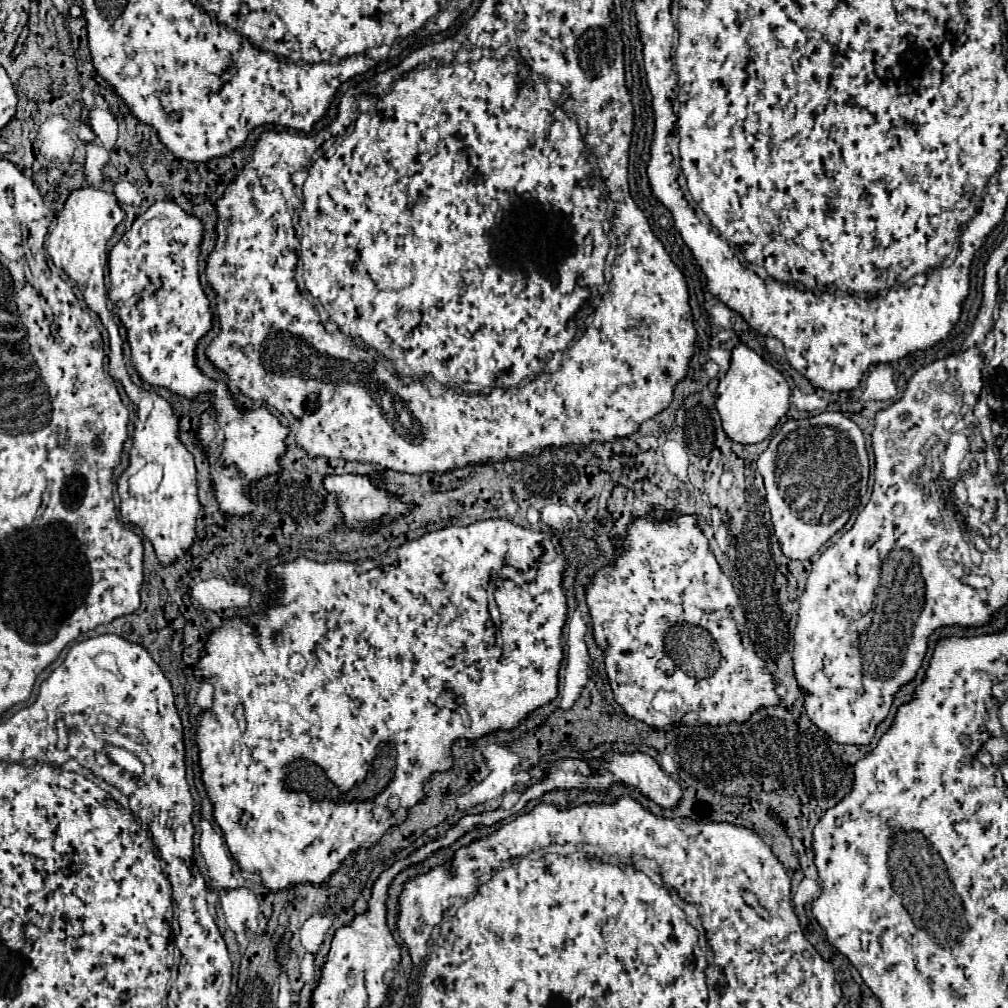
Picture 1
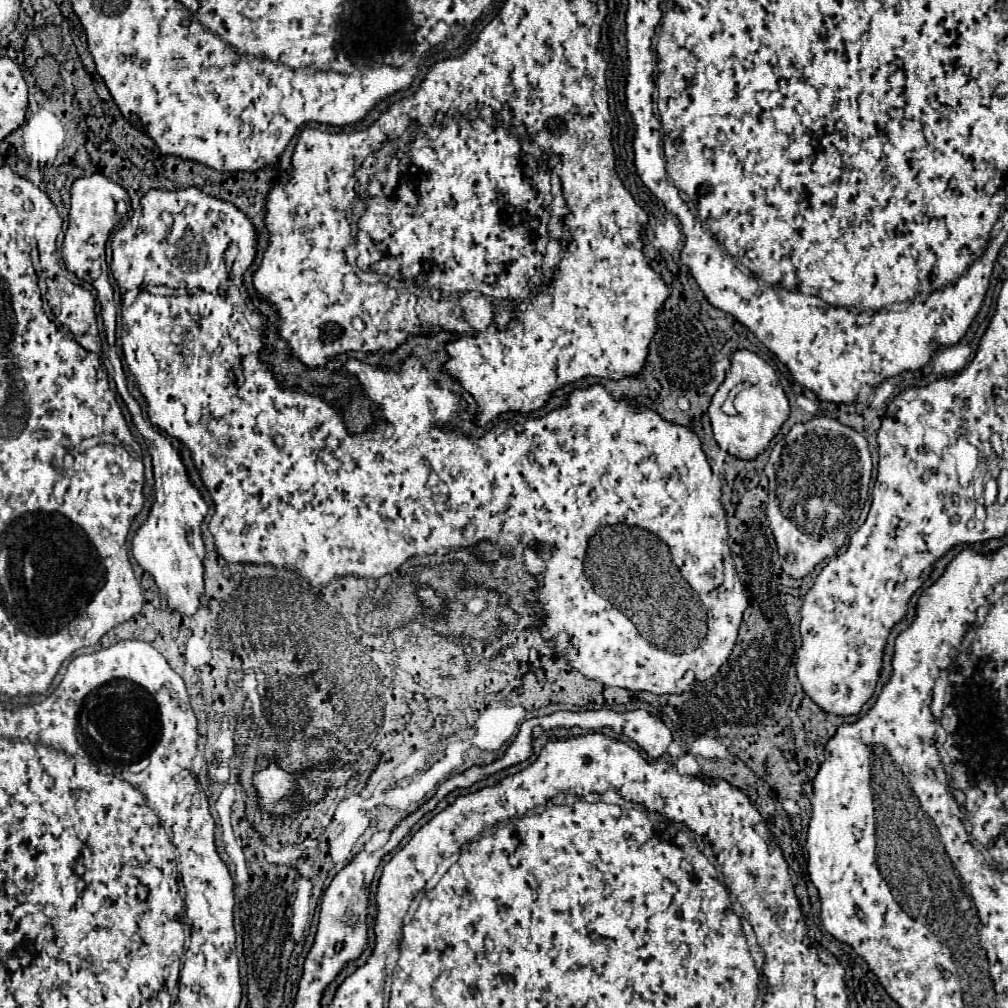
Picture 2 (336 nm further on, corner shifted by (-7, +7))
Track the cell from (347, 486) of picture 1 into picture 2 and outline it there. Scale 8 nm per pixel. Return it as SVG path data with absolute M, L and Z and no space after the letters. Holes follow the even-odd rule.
M189 187L189 189L178 189L175 191L159 191L159 189L151 189L151 191L149 191L149 193L145 193L145 197L141 199L139 209L133 213L133 217L129 219L129 223L113 235L113 239L111 239L111 249L113 249L111 273L113 273L115 281L117 281L117 285L119 285L119 289L121 289L121 297L123 297L123 303L121 303L121 305L123 305L123 307L121 307L121 313L123 313L121 347L123 347L125 361L127 361L127 365L129 365L131 373L135 375L135 383L137 383L137 387L141 389L143 397L147 399L147 413L149 413L151 423L153 423L153 425L157 425L157 427L161 427L161 429L165 429L169 435L177 437L179 441L183 441L183 443L191 449L191 453L193 453L193 461L195 461L197 469L199 469L199 465L201 465L201 477L203 477L203 483L207 485L207 491L209 491L209 495L213 497L213 503L215 503L215 515L213 515L213 519L211 519L211 523L209 523L209 531L213 533L213 537L215 537L215 547L217 547L219 555L221 555L225 561L233 561L233 563L271 563L271 565L277 565L277 567L287 567L287 569L297 571L297 573L299 573L303 579L307 579L311 585L327 585L331 579L335 579L335 577L339 577L339 575L341 575L341 577L343 577L343 575L355 575L355 577L381 577L381 575L387 575L387 573L395 571L399 565L403 565L403 563L405 563L409 557L413 557L413 555L449 553L449 551L451 551L451 549L455 549L455 547L469 547L469 545L473 545L473 543L477 543L477 541L481 541L481 539L499 539L499 537L501 537L501 539L503 539L505 543L509 543L509 545L511 545L511 543L517 543L517 541L521 541L521 543L539 543L539 545L537 545L537 551L541 551L541 549L543 549L543 547L547 547L547 545L553 545L553 547L555 547L555 551L553 551L553 553L551 553L551 557L545 561L545 563L547 563L547 573L543 575L543 587L541 587L541 591L533 591L533 593L527 597L527 601L537 601L537 603L543 607L545 615L547 615L547 617L543 619L543 627L539 629L539 631L543 633L543 637L545 637L545 639L547 639L547 641L549 641L549 643L551 643L559 653L563 653L563 655L565 655L565 659L569 661L569 665L571 665L571 667L575 667L577 671L581 671L585 677L595 679L595 681L599 681L599 683L603 683L603 685L623 687L623 689L629 689L629 691L649 691L649 693L655 693L655 695L665 695L665 693L675 693L677 681L679 681L681 677L685 677L687 673L693 673L697 681L707 681L707 679L711 679L711 677L719 671L719 667L729 659L729 655L731 655L731 651L733 651L733 647L735 647L735 643L737 643L737 631L739 631L741 621L743 621L743 611L747 609L749 601L747 601L747 597L745 597L745 593L743 593L743 585L741 585L741 581L739 581L737 573L733 571L733 559L731 559L731 551L729 551L729 545L727 545L726 512L723 505L721 505L721 483L719 483L719 479L711 473L711 467L709 467L709 463L707 463L707 459L705 459L705 453L703 453L703 449L701 449L701 441L699 441L699 437L697 437L695 433L691 433L687 427L681 427L681 425L669 423L669 421L665 421L665 419L652 409L633 405L637 404L635 401L627 401L627 399L615 401L615 399L613 399L613 397L611 397L611 395L609 395L601 385L591 385L591 387L587 387L587 389L577 389L577 391L573 391L573 393L569 395L569 403L567 403L567 407L563 407L563 409L555 409L555 411L551 411L549 415L545 415L545 417L541 417L541 419L535 419L535 421L531 419L531 421L527 421L527 423L525 423L525 431L523 431L523 433L517 433L513 427L493 427L493 429L491 429L489 433L485 433L481 439L461 437L461 435L457 435L457 433L453 433L453 431L443 429L443 425L445 425L447 421L451 421L453 417L457 417L457 415L465 409L465 401L463 401L463 399L459 399L457 395L453 395L453 393L449 393L449 391L439 389L437 385L433 385L433 383L427 379L427 373L423 371L421 363L419 363L417 359L409 357L409 359L403 363L403 373L399 373L399 375L397 375L397 373L391 373L391 371L381 371L381 369L377 369L377 367L369 367L369 365L365 365L365 363L361 363L361 361L355 361L355 359L349 359L349 361L347 361L345 369L347 369L351 375L357 375L357 377L359 377L359 381L361 381L363 389L365 389L365 393L369 395L369 398L374 404L372 413L374 417L377 417L377 427L375 427L371 433L351 437L351 435L347 433L347 429L345 429L345 425L343 425L343 421L341 421L339 413L333 409L333 405L329 405L329 403L321 401L321 397L305 395L305 393L301 393L299 389L287 391L287 389L281 389L281 387L277 385L277 381L275 381L273 373L269 371L269 367L267 367L267 365L263 365L263 363L259 361L259 351L261 351L261 333L259 333L257 329L253 329L253 327L251 327L251 323L247 321L245 313L239 313L239 309L237 309L237 307L235 307L235 305L233 305L233 303L231 303L231 301L226 297L229 283L233 283L233 275L235 275L235 281L239 281L241 297L245 297L241 277L243 277L245 269L251 265L253 255L255 255L255 229L253 229L251 221L246 217L246 215L243 215L237 207L233 207L233 205L231 205L231 203L227 203L227 201L213 199L213 197L209 197L209 195L201 193L201 191L199 191L199 189L195 189L195 187ZM231 243L237 243L237 247L239 247L239 259L233 263L233 273L231 273L231 271L227 271L225 264L221 264L221 260L224 259L225 251L227 251L227 247L229 247ZM387 423L391 423L391 425L393 425L393 429L395 429L393 437L385 437L385 433L383 433L383 431L385 431L385 427L387 427ZM633 434L645 434L645 443L643 443L643 441L635 441L633 439Z

